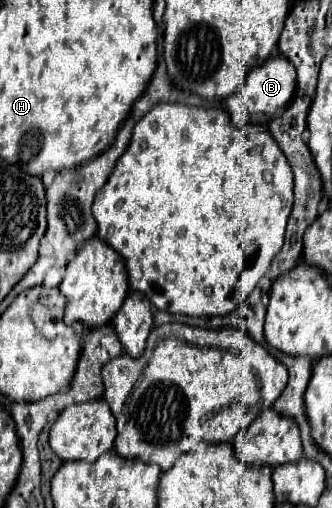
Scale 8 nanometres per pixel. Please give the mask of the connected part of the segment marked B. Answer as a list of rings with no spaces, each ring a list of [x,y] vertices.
[[[281,54],[271,56],[263,66],[255,68],[247,76],[247,82],[243,84],[239,92],[235,92],[233,96],[225,100],[227,110],[231,112],[233,126],[245,128],[251,124],[269,124],[271,120],[279,118],[279,114],[287,110],[289,100],[295,94],[295,88],[297,88],[297,78],[295,78],[295,68],[291,66],[291,62],[287,62],[287,58],[283,58]]]

